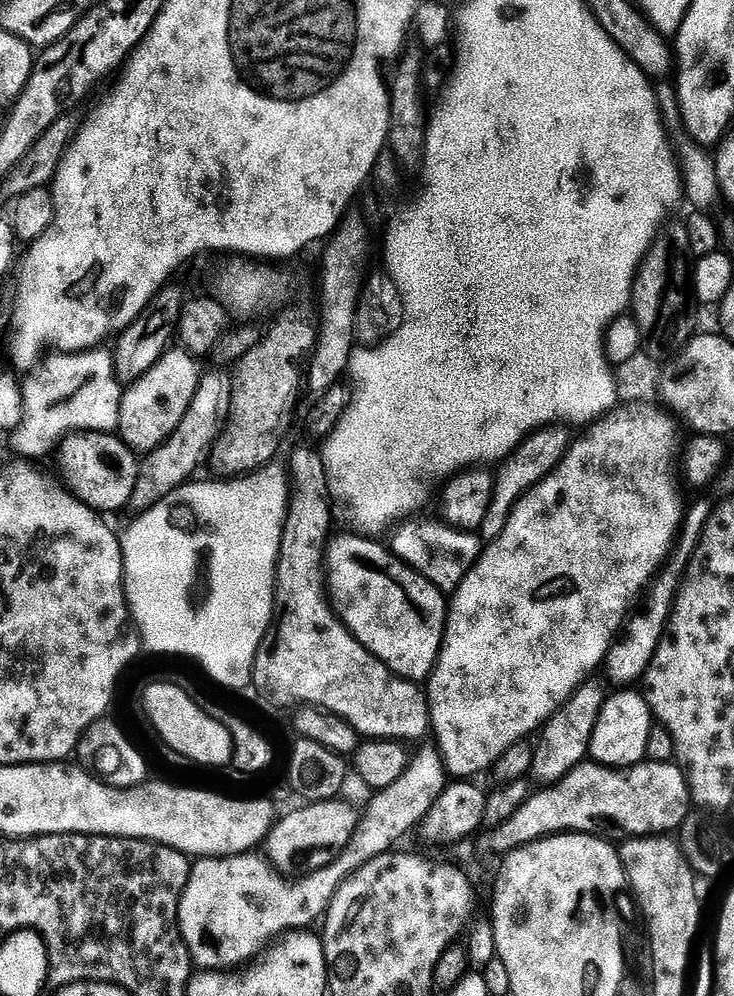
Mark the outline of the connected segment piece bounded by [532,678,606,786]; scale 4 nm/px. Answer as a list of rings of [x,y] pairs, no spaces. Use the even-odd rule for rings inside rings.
[[[596,679],[585,680],[578,691],[544,725],[539,737],[541,740],[538,740],[536,744],[536,753],[532,763],[532,772],[540,775],[541,785],[555,785],[556,781],[561,780],[567,772],[574,770],[589,759],[588,747],[592,741],[594,726],[598,722],[598,714],[606,699],[605,681]]]

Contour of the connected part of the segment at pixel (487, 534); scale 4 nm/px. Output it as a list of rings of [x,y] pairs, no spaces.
[[[549,426],[533,432],[515,448],[511,456],[499,465],[500,473],[497,471],[494,476],[496,485],[490,498],[490,510],[486,510],[486,518],[478,530],[485,541],[491,542],[498,539],[502,530],[506,530],[506,522],[516,503],[560,465],[560,459],[568,453],[570,447],[568,432],[564,428],[567,427]]]

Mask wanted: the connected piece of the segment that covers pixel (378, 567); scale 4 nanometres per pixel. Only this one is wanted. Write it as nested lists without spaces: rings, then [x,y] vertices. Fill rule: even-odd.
[[[340,536],[332,544],[332,553],[326,556],[326,576],[330,587],[326,595],[337,616],[356,636],[370,654],[374,654],[389,670],[403,680],[427,681],[436,668],[440,648],[444,645],[444,624],[448,621],[448,605],[445,593],[434,587],[409,564],[399,560],[395,552],[375,544],[375,539],[360,536]]]

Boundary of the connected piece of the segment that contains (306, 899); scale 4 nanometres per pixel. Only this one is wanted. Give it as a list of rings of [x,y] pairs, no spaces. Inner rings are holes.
[[[429,746],[417,756],[415,753],[409,759],[408,769],[402,778],[398,778],[398,782],[390,782],[390,786],[379,789],[373,795],[376,797],[369,802],[368,813],[363,813],[347,848],[325,868],[301,875],[301,880],[288,880],[292,878],[269,863],[263,855],[241,854],[197,859],[188,873],[178,910],[180,933],[192,956],[193,965],[200,970],[235,969],[232,967],[243,960],[255,961],[273,941],[285,933],[308,930],[313,927],[315,920],[316,923],[323,921],[342,882],[366,866],[366,862],[399,845],[396,843],[411,828],[419,829],[430,806],[438,802],[449,780],[439,748]]]

